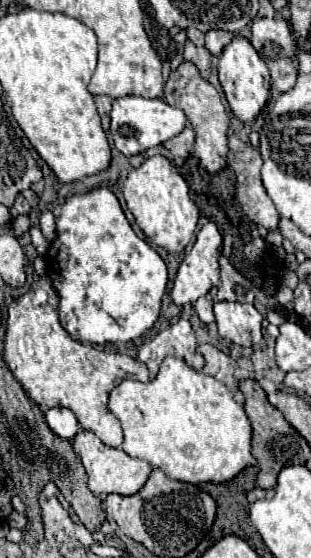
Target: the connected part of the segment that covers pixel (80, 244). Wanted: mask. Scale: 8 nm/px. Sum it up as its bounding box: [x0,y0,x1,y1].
[46,186,168,344]

